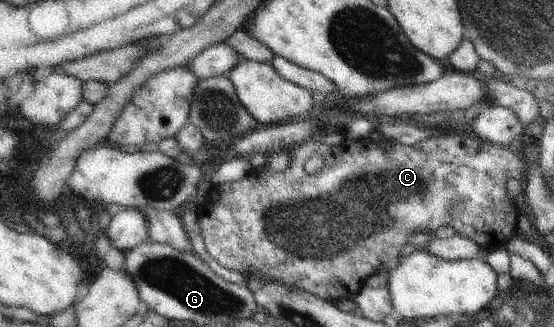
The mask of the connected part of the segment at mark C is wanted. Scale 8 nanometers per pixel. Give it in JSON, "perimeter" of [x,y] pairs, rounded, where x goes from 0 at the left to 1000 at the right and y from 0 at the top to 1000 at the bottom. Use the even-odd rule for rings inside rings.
{"perimeter":[[[810,407],[805,419],[776,419],[751,443],[726,443],[718,431],[688,425],[684,431],[670,422],[646,425],[646,431],[621,428],[616,453],[592,446],[574,425],[556,428],[523,456],[523,508],[509,526],[478,526],[477,517],[455,523],[442,547],[424,560],[397,563],[379,578],[372,612],[357,633],[363,719],[370,746],[372,771],[379,777],[384,798],[413,826],[428,829],[444,844],[446,838],[468,838],[473,850],[486,850],[495,862],[507,862],[527,887],[547,887],[581,917],[599,924],[610,908],[635,914],[657,875],[662,853],[679,823],[688,823],[691,804],[708,792],[733,749],[740,719],[755,713],[782,713],[798,691],[814,691],[827,722],[854,734],[866,758],[888,771],[904,761],[933,722],[937,676],[937,639],[933,621],[915,596],[915,560],[919,547],[949,554],[949,498],[937,462],[906,453],[895,440],[874,437],[852,419],[834,419],[821,407]],[[578,468],[585,480],[585,505],[578,529],[560,535],[549,517],[551,498],[567,474]]]}

